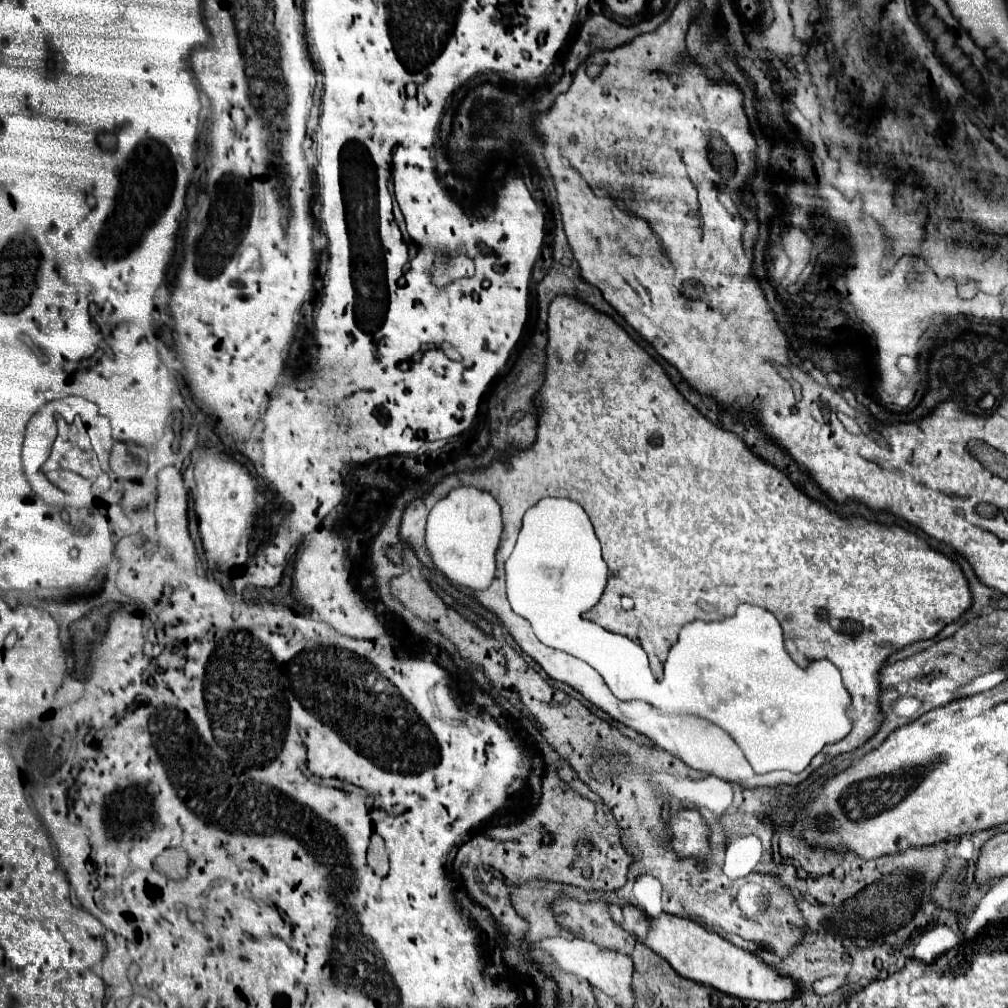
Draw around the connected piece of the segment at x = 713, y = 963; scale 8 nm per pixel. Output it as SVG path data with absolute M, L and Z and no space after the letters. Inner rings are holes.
M625 903L621 907L613 905L611 915L627 933L631 933L637 941L653 949L659 957L663 957L681 977L693 979L703 985L711 985L727 995L735 995L741 999L757 999L757 1001L785 1001L785 999L791 999L797 991L797 985L793 979L777 975L769 965L765 965L751 951L731 945L729 941L725 941L713 931L707 931L695 921L669 915L669 913L661 913L659 917L649 917L645 911L641 911L633 903ZM639 921L647 925L645 937L639 937L633 931L633 927Z

